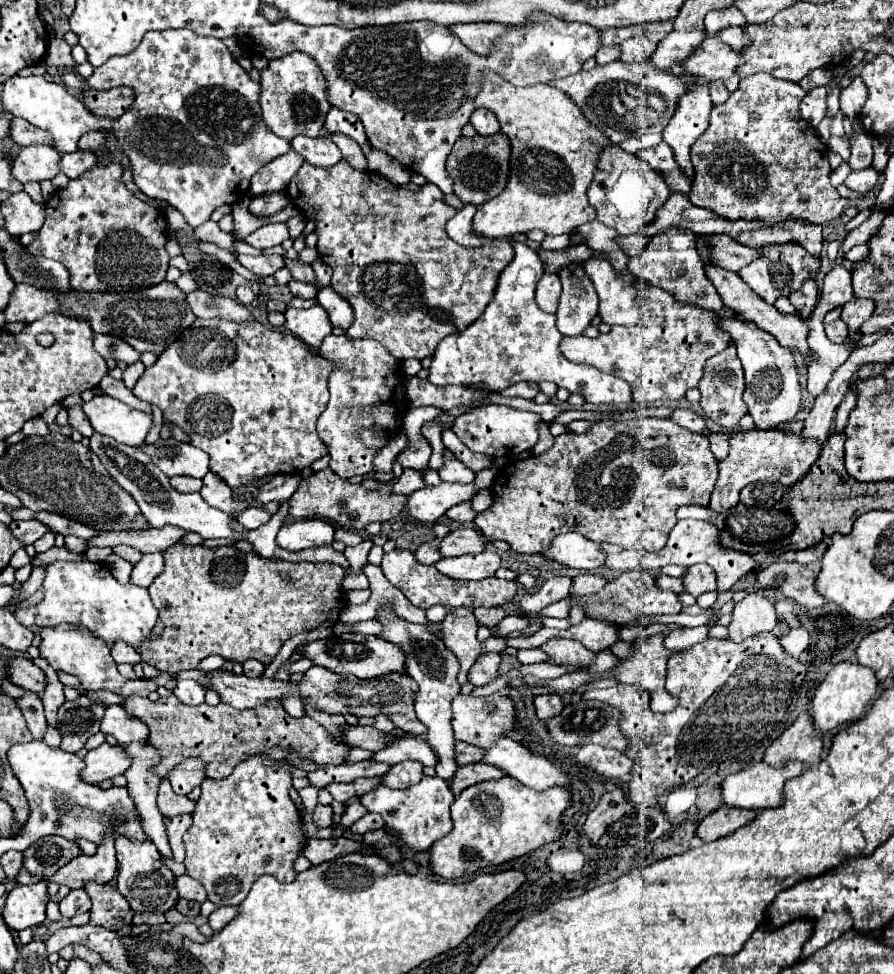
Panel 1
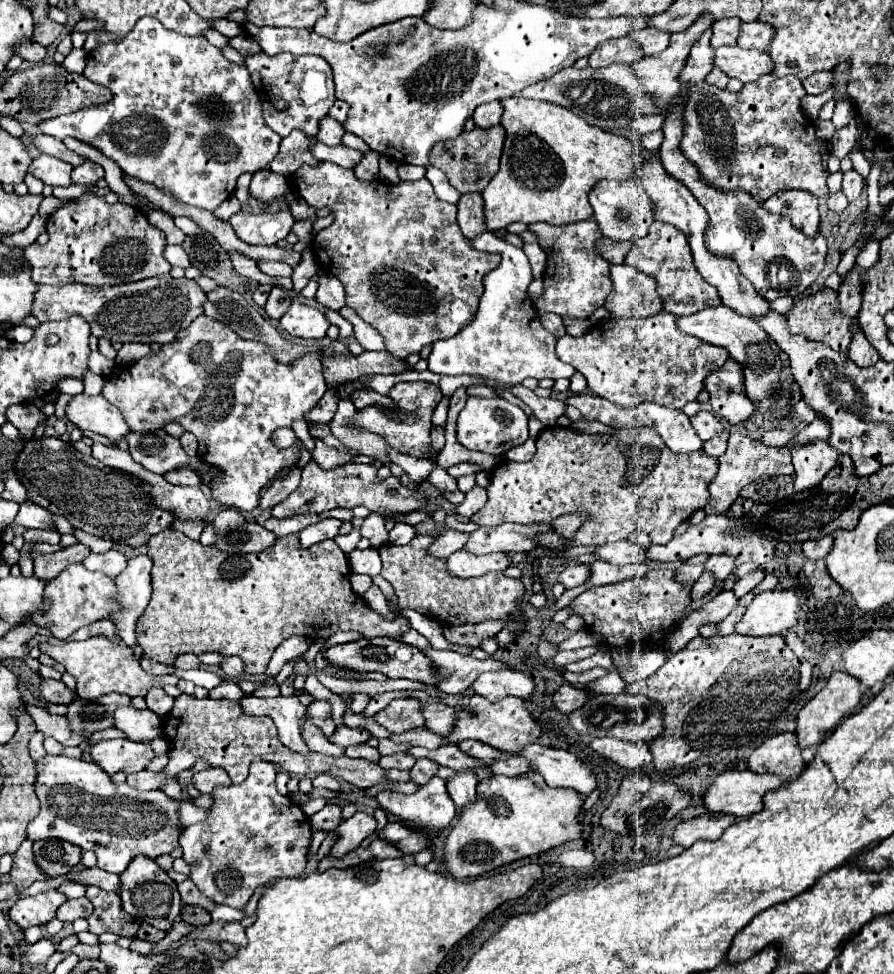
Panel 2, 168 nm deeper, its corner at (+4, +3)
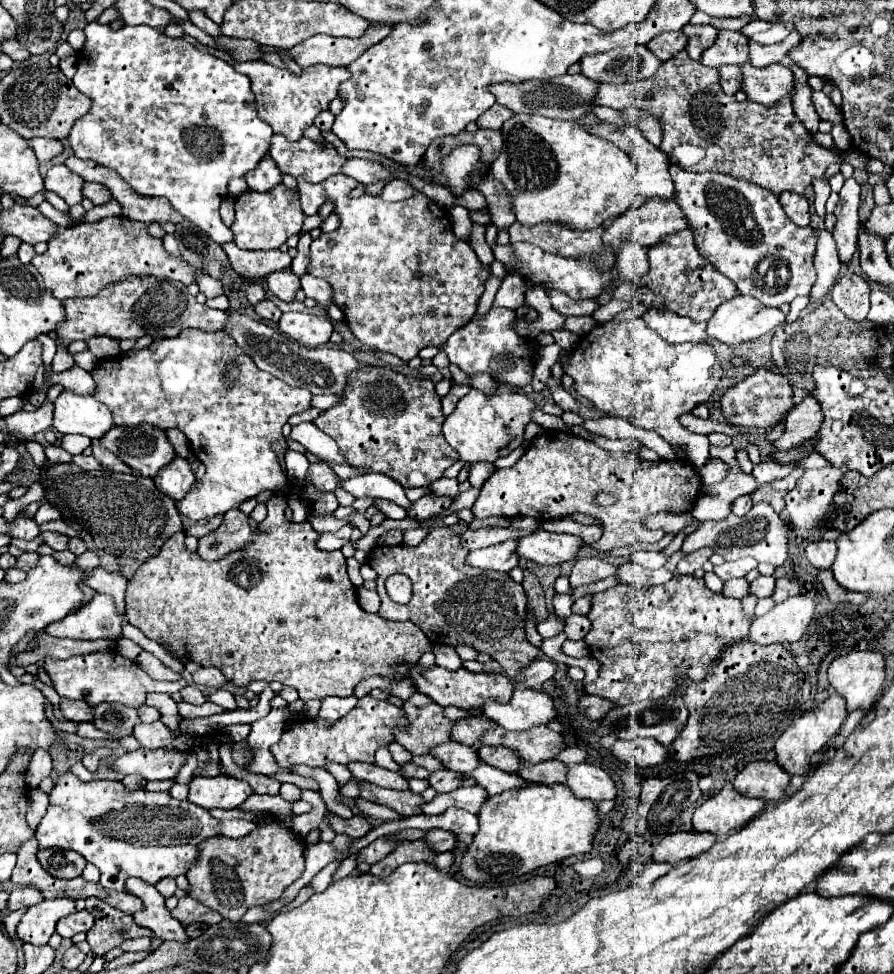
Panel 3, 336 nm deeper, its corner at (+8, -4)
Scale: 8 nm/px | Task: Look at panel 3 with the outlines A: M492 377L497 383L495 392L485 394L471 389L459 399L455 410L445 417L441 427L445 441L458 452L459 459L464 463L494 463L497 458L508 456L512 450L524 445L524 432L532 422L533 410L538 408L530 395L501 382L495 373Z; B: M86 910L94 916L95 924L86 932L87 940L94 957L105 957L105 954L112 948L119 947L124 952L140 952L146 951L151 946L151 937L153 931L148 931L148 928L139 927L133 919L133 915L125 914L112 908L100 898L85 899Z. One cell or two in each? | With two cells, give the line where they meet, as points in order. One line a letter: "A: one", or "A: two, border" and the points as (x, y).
A: one
B: two, border (150, 939), (147, 936), (125, 939), (119, 946)

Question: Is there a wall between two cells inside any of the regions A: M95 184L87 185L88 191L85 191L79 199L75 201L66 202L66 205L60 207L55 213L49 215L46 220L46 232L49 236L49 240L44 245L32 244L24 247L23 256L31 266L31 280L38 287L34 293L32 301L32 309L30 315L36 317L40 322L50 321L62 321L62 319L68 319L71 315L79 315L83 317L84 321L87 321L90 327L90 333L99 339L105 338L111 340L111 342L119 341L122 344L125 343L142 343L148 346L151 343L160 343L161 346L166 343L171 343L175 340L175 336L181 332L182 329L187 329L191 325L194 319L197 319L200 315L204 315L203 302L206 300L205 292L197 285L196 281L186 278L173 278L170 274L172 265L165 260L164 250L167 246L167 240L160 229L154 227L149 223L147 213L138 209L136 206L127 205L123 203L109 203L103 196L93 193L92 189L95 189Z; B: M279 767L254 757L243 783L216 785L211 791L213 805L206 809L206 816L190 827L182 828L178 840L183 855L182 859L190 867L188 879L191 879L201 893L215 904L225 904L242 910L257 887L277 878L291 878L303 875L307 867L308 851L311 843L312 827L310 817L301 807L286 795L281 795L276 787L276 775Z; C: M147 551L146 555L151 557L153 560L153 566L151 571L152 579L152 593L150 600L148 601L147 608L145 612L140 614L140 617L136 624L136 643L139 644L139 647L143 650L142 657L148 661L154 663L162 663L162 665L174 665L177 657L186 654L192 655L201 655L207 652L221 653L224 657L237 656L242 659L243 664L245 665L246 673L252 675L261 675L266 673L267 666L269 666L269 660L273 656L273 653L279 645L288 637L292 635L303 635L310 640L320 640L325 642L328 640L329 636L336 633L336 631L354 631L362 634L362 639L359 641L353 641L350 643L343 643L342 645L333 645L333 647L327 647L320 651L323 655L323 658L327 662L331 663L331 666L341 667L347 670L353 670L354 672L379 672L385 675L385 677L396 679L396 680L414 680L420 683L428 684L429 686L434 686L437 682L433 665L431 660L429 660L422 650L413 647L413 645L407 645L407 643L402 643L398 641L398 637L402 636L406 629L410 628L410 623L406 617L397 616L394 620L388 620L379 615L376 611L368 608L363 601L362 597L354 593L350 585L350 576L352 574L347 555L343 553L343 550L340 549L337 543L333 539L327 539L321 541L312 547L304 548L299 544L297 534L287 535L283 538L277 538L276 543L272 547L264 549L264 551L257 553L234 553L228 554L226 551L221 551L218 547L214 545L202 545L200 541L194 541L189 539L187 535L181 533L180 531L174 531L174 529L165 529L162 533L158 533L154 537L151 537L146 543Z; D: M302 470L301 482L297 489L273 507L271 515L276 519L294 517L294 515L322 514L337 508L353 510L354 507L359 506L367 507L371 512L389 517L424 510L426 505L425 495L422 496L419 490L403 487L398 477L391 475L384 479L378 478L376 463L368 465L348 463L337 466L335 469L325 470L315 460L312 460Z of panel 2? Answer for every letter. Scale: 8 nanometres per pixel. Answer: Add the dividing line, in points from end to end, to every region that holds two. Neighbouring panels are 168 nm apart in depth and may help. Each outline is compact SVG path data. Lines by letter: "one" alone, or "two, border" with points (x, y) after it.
A: two, border (169, 274), (102, 286), (79, 282), (38, 285)
B: one
C: two, border (363, 638), (388, 636), (397, 640)
D: one

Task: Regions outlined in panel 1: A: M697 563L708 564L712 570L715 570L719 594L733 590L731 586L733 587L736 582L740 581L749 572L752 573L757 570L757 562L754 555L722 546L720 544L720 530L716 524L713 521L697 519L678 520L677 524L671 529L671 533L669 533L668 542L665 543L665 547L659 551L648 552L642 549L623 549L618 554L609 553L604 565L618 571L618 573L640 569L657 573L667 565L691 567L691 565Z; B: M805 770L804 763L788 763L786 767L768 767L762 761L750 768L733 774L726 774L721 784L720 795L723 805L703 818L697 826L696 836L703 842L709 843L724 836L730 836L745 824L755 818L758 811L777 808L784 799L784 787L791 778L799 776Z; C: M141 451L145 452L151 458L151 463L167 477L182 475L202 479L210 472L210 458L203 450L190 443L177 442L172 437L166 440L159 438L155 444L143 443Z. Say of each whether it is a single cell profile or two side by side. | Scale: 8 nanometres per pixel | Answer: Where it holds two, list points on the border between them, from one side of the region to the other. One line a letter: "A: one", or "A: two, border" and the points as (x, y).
A: one
B: two, border (723, 804), (732, 807), (742, 807), (745, 810), (754, 810), (756, 812)
C: one

